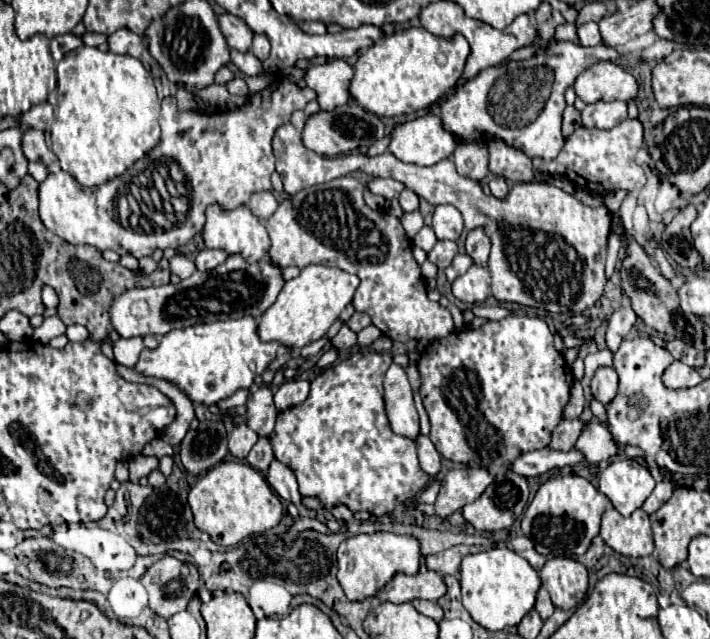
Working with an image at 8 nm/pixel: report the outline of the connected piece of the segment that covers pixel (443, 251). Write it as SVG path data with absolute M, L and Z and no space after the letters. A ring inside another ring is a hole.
M438 241L434 249L428 253L428 259L434 265L438 265L438 269L446 269L452 263L456 253L458 253L458 247L454 241Z

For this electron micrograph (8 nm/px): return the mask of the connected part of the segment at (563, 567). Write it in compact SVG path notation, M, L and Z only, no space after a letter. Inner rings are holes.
M568 557L548 559L540 571L540 579L548 589L552 603L560 609L578 607L588 591L586 567Z

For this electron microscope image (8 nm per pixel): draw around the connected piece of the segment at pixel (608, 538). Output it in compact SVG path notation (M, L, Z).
M608 505L602 515L600 537L616 553L626 557L648 557L654 551L650 519L642 509L636 509L630 517L622 517L612 505Z

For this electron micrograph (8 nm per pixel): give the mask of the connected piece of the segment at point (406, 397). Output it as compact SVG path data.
M392 363L386 377L384 377L384 401L386 401L386 415L390 427L396 435L416 439L420 433L418 427L418 413L412 401L412 389L406 377L406 371Z

